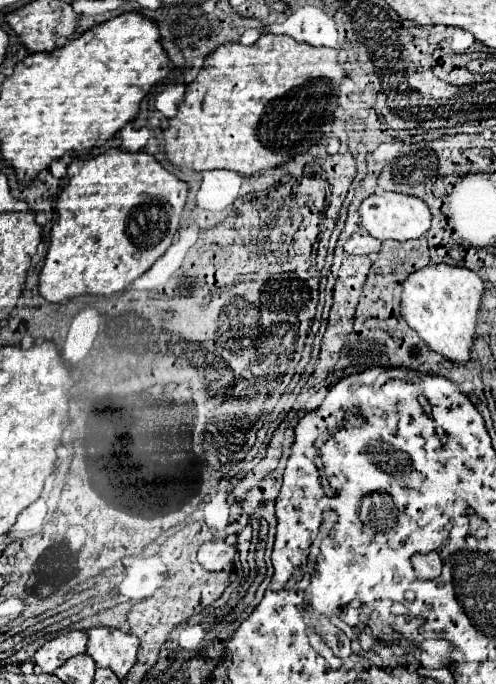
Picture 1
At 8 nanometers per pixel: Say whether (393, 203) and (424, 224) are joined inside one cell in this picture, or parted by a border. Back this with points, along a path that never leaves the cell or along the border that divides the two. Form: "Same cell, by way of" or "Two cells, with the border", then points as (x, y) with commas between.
Same cell, by way of (410, 215)

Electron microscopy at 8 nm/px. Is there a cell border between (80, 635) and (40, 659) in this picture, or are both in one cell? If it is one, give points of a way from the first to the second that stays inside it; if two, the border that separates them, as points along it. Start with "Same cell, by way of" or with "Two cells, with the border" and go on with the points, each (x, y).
Same cell, by way of (59, 646)

